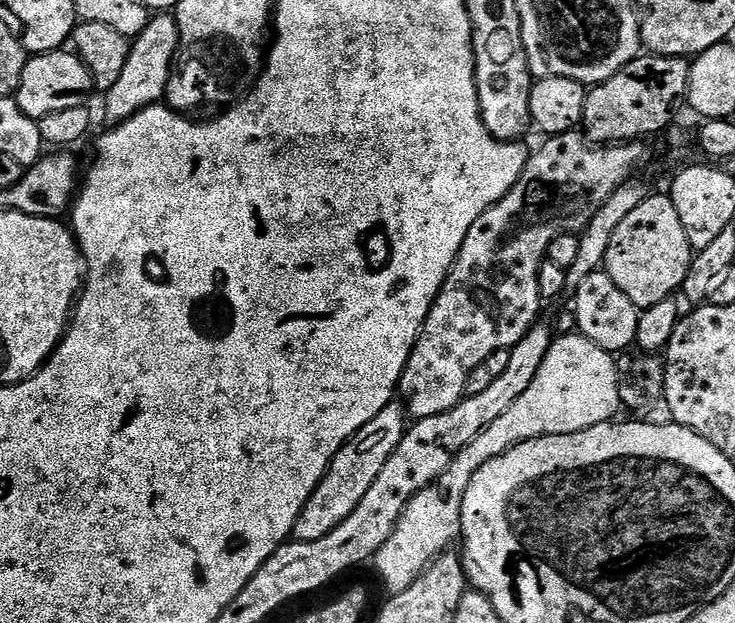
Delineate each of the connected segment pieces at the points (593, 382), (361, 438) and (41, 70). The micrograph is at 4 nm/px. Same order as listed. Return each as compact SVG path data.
M560 334L555 337L552 349L546 354L546 362L542 362L542 370L538 370L538 378L534 378L534 382L530 382L530 390L526 390L526 394L522 394L522 398L518 398L518 402L514 402L514 406L510 406L510 410L506 410L506 414L502 414L502 418L494 418L494 422L490 422L490 426L486 426L486 430L482 430L482 434L478 434L478 438L474 438L474 442L470 442L470 446L466 446L457 456L452 459L452 465L441 474L433 484L426 486L422 491L413 498L406 506L406 510L400 515L400 521L396 524L394 534L390 534L390 538L386 538L386 542L376 551L374 557L374 565L380 571L380 576L384 579L384 584L389 588L389 593L395 594L406 590L431 566L433 560L437 556L443 556L445 552L453 547L452 543L457 543L460 536L460 523L462 522L462 500L466 498L466 486L470 486L470 478L474 478L474 474L478 474L478 470L482 470L482 466L486 466L486 462L490 462L490 458L506 454L506 450L510 450L514 446L518 446L527 440L534 438L542 438L543 436L557 436L558 434L574 434L586 430L590 426L598 426L599 424L609 423L613 419L612 416L616 411L621 411L620 402L620 378L618 375L618 364L614 359L613 353L602 350L594 342L590 342L590 338L579 334Z
M399 403L387 404L340 447L322 482L314 494L310 494L302 514L298 514L298 522L294 522L292 536L297 541L318 542L318 538L326 538L326 534L338 530L338 526L342 526L342 522L346 522L346 518L358 510L362 498L366 498L370 486L374 486L374 478L378 478L378 474L382 474L382 466L390 462L390 454L398 450L406 431L404 420L406 412Z
M72 50L29 55L26 70L22 70L22 82L14 93L16 105L20 107L22 114L37 122L46 118L46 114L88 104L91 96L94 96L94 85L90 70Z

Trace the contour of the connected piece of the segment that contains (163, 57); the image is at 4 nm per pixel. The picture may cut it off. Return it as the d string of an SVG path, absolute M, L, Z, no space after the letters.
M156 14L151 17L142 30L142 34L132 40L130 58L118 82L103 97L104 108L112 122L129 120L151 104L159 104L165 99L168 91L168 80L171 78L176 63L176 54L180 47L180 31L176 17L172 14Z

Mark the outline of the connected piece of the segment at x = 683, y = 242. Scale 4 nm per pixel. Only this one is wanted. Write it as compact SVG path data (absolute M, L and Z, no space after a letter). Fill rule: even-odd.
M645 195L644 200L633 212L614 230L614 238L610 238L610 250L606 250L604 268L608 276L614 278L618 290L634 302L634 306L641 310L650 306L658 306L658 302L673 299L683 289L684 280L692 268L694 249L686 238L686 229L682 226L682 218L678 218L678 210L674 210L671 195Z

